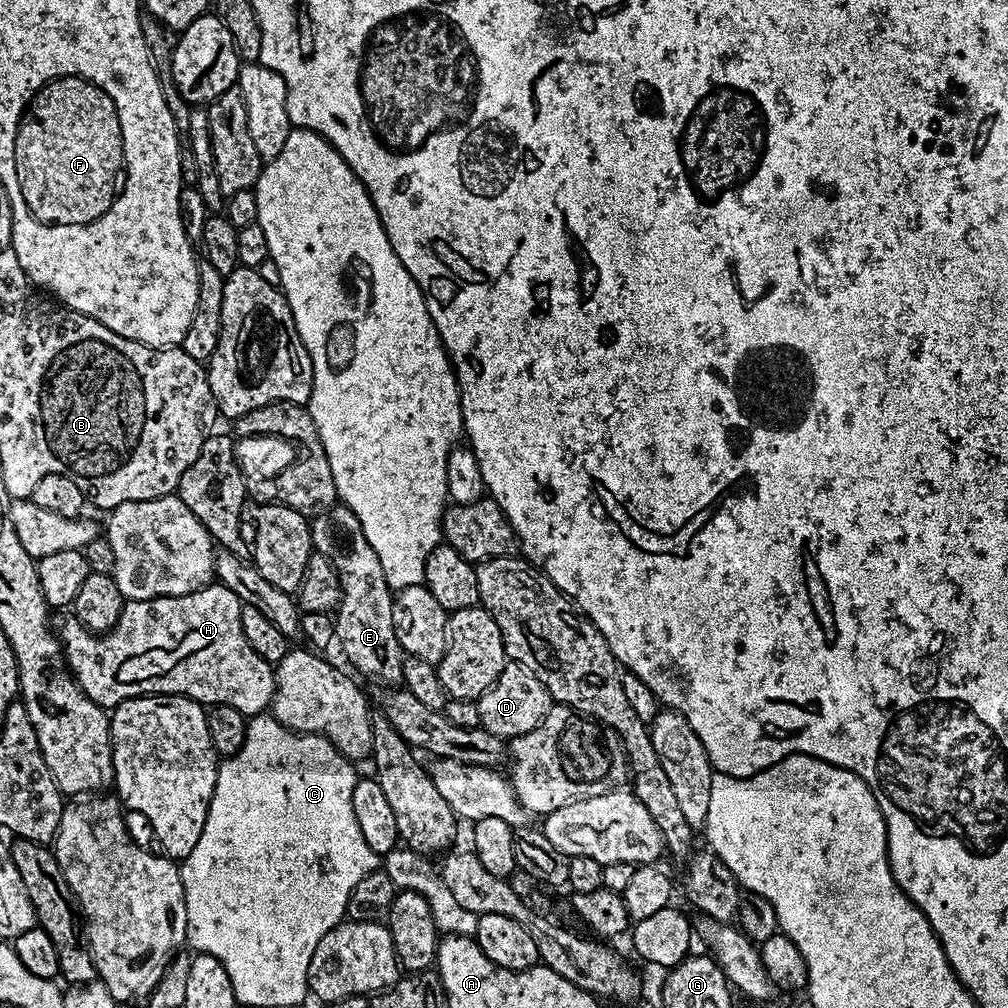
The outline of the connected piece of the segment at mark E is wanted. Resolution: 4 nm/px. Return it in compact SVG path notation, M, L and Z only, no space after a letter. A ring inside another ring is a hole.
M336 502L323 514L311 517L312 547L336 567L340 579L340 602L334 609L335 643L344 656L364 676L373 676L384 686L396 686L402 681L404 647L394 634L392 617L393 589L388 587L382 564L362 534L356 515L345 504Z

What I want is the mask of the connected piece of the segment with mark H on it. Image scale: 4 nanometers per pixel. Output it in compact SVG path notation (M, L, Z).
M209 582L203 588L199 588L196 592L190 594L182 594L181 596L159 596L158 598L150 598L149 600L130 600L124 605L120 617L115 625L109 628L103 634L89 632L75 616L68 614L58 627L58 639L60 647L64 653L64 662L68 665L68 670L72 677L78 682L78 686L86 694L86 698L90 698L96 705L105 710L111 710L116 705L121 704L123 700L129 700L135 696L151 696L153 694L163 694L165 696L188 696L198 704L211 706L214 704L225 704L226 706L234 706L234 710L238 710L244 716L249 718L263 713L265 709L271 705L272 695L276 689L276 673L273 665L268 664L258 654L254 654L254 650L250 650L250 642L246 642L246 634L242 634L242 618L240 617L240 600L234 594L234 590L230 590L224 584L219 582Z

